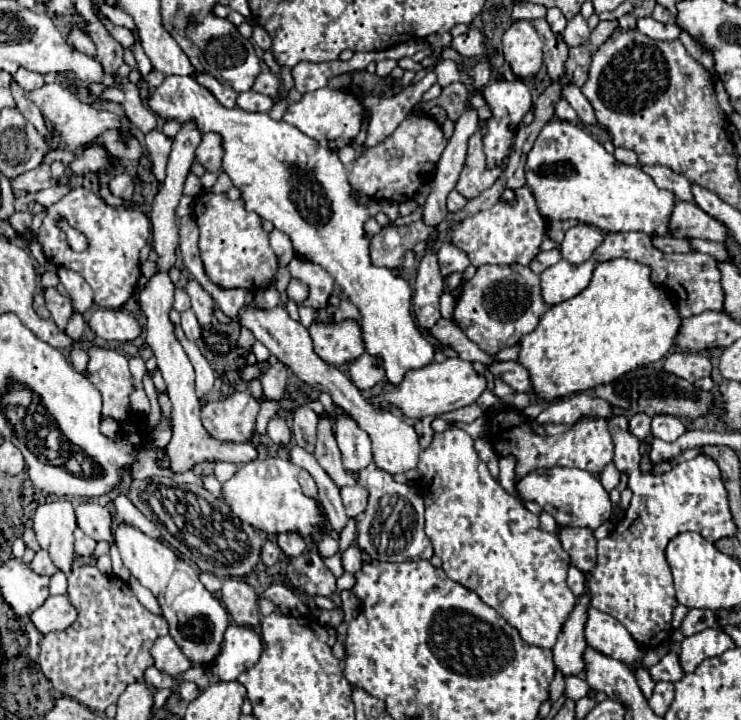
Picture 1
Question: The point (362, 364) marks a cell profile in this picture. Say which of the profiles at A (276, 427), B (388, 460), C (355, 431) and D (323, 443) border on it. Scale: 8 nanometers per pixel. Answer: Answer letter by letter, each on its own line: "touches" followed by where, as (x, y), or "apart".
A: apart
B: touches (356, 386)
C: apart
D: apart

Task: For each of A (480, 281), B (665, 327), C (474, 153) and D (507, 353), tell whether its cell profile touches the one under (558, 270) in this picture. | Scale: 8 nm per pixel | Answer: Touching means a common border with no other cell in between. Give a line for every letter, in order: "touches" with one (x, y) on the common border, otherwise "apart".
A: touches (541, 292)
B: touches (579, 292)
C: apart
D: apart

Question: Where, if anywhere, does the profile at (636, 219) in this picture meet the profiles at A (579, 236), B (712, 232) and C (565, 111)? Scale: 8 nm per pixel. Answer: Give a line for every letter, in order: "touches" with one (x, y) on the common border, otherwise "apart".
A: touches (593, 225)
B: touches (669, 218)
C: touches (566, 120)

